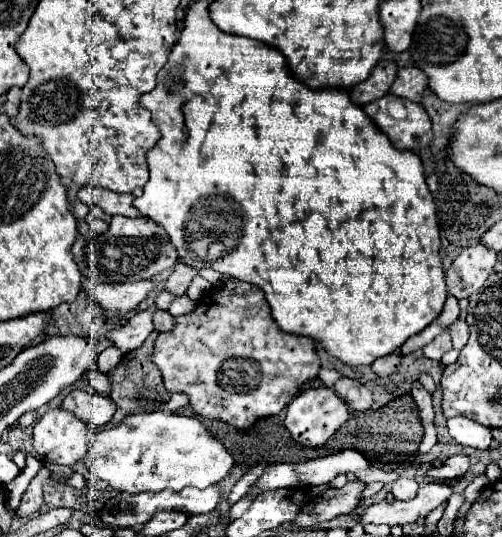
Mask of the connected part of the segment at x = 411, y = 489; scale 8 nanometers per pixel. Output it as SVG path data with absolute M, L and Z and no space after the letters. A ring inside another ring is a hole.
M400 477L400 479L392 485L392 495L394 495L394 499L408 501L408 499L414 499L414 497L416 497L418 489L420 489L420 485L418 485L414 479Z

